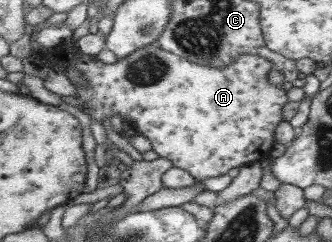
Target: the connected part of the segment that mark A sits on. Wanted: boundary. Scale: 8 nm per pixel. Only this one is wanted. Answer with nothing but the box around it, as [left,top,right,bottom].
[39,41,288,181]

